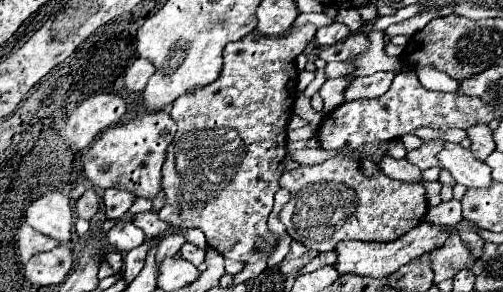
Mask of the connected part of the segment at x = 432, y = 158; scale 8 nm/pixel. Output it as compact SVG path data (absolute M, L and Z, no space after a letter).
M424 141L418 149L410 149L406 151L406 159L414 165L418 165L420 169L428 169L428 167L438 167L438 151L442 149L444 141Z

